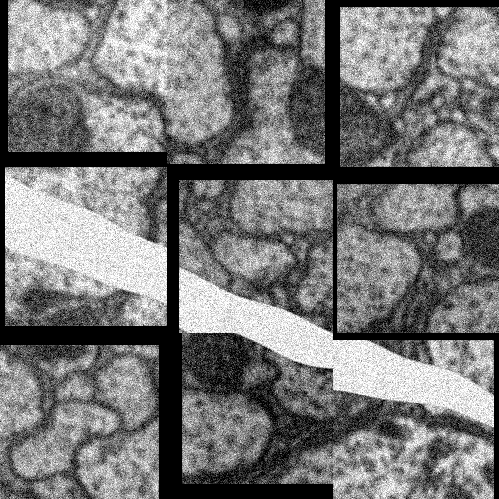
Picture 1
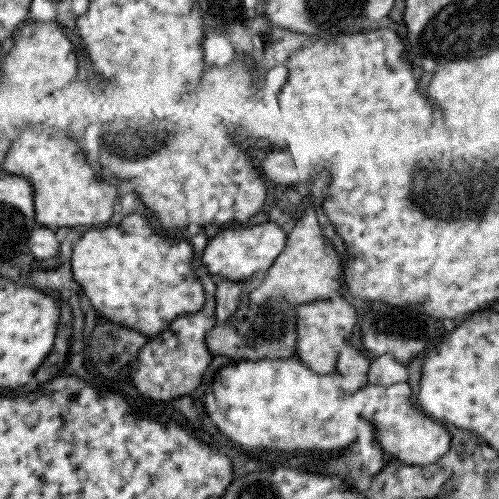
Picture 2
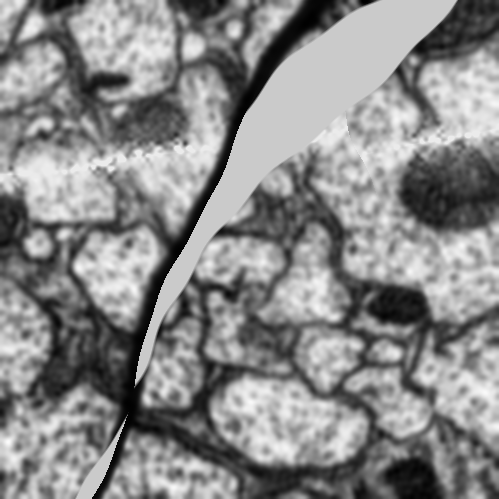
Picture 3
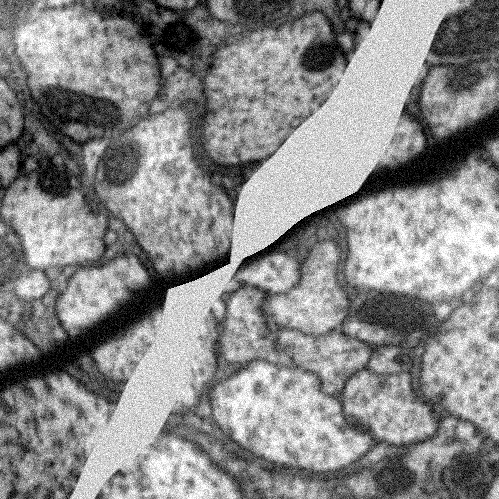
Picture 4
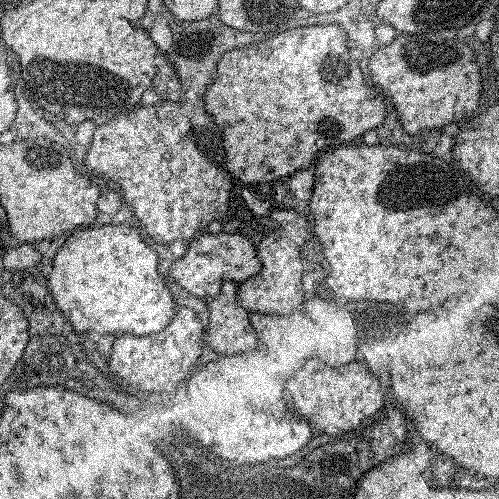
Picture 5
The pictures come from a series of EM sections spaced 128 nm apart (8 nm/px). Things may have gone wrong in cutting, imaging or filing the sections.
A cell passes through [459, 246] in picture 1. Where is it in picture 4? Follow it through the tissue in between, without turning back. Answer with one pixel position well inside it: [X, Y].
[31, 284]

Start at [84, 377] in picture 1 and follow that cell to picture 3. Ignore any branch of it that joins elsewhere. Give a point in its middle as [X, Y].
[383, 350]

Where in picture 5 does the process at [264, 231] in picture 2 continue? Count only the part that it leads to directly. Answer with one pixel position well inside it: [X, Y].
[212, 259]

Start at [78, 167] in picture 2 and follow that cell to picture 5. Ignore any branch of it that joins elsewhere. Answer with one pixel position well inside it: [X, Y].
[35, 181]

